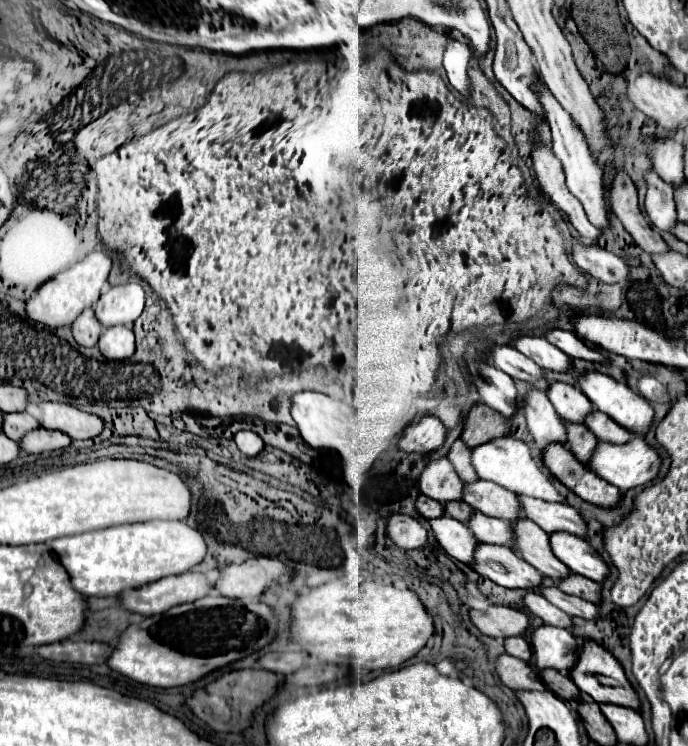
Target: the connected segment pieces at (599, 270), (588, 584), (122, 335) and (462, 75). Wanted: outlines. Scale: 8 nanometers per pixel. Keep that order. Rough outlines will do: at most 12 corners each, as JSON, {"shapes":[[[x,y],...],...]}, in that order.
{"shapes":[[[576,242],[574,262],[600,282],[626,280],[624,260]],[[572,572],[554,582],[566,594],[600,600],[600,584]],[[104,326],[98,348],[108,360],[134,354],[128,326]],[[452,40],[444,52],[450,84],[468,92],[468,44]]]}

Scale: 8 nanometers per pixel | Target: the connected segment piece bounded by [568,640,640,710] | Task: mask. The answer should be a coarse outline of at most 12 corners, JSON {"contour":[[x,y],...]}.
{"contour":[[582,640],[568,676],[598,704],[640,706],[620,662]]}

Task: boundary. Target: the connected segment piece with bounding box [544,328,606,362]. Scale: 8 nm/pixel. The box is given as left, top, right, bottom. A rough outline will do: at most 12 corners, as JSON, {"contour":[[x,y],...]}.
{"contour":[[552,328],[544,338],[572,358],[604,362],[572,332]]}

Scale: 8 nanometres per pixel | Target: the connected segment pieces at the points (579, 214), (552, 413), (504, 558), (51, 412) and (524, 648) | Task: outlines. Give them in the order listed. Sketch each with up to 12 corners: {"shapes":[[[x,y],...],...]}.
{"shapes":[[[532,146],[542,192],[568,214],[580,236],[596,240],[582,204],[564,184],[562,164],[550,146]],[[544,392],[522,400],[528,432],[540,450],[564,444],[564,424]],[[480,542],[468,566],[504,588],[540,586],[542,574],[510,548]],[[42,402],[40,426],[78,440],[102,432],[102,420],[70,404]],[[522,636],[504,638],[506,654],[524,662],[532,658],[530,644]]]}

